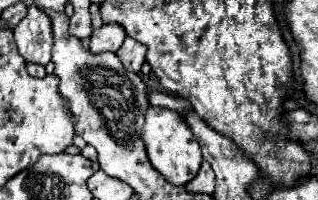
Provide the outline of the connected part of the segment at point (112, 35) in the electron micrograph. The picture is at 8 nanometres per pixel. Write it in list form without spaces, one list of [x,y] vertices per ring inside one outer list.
[[[104,24],[90,38],[90,52],[116,52],[124,42],[126,32],[120,24]]]

